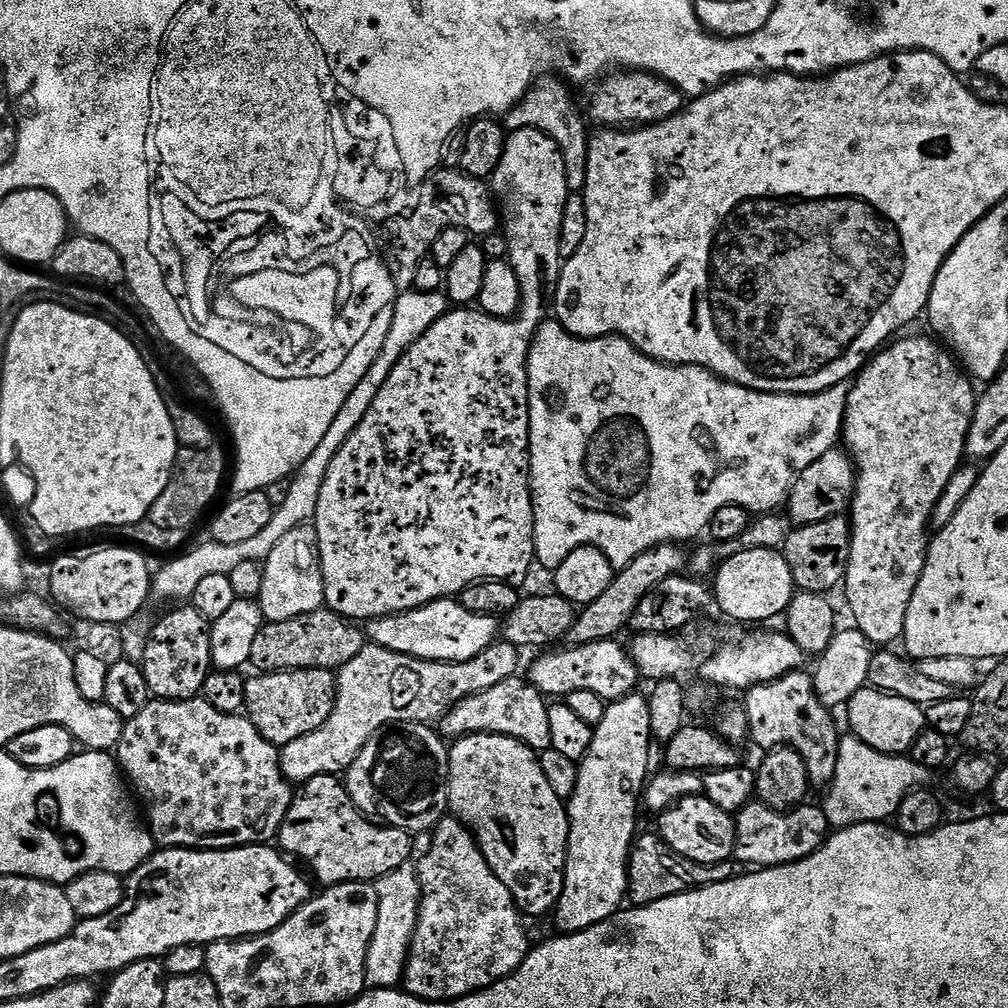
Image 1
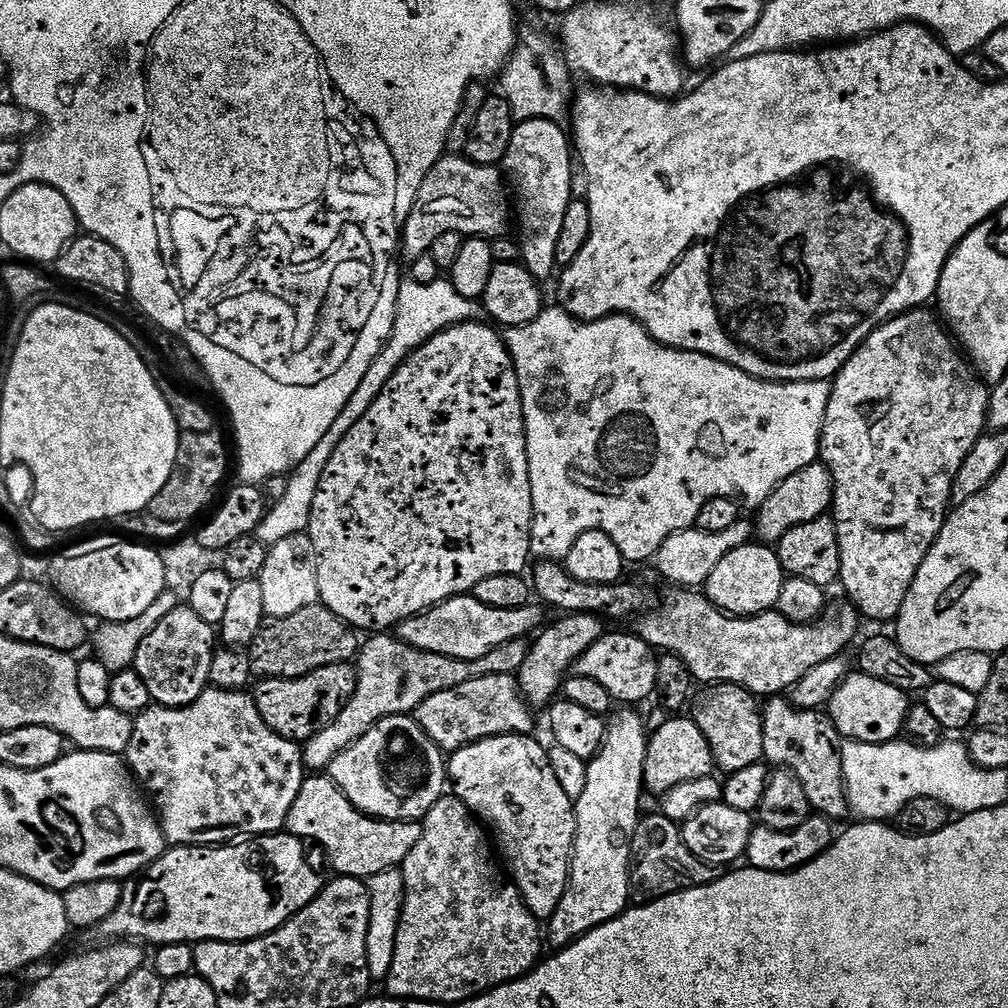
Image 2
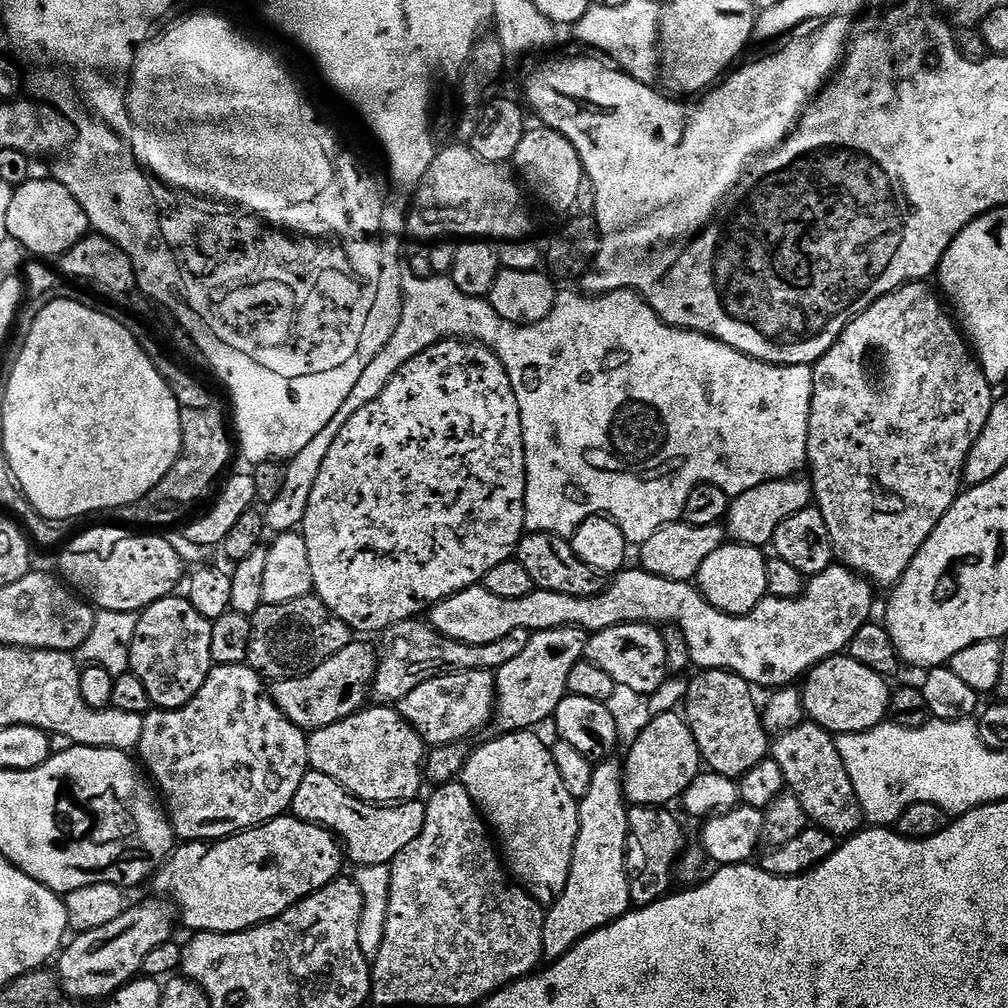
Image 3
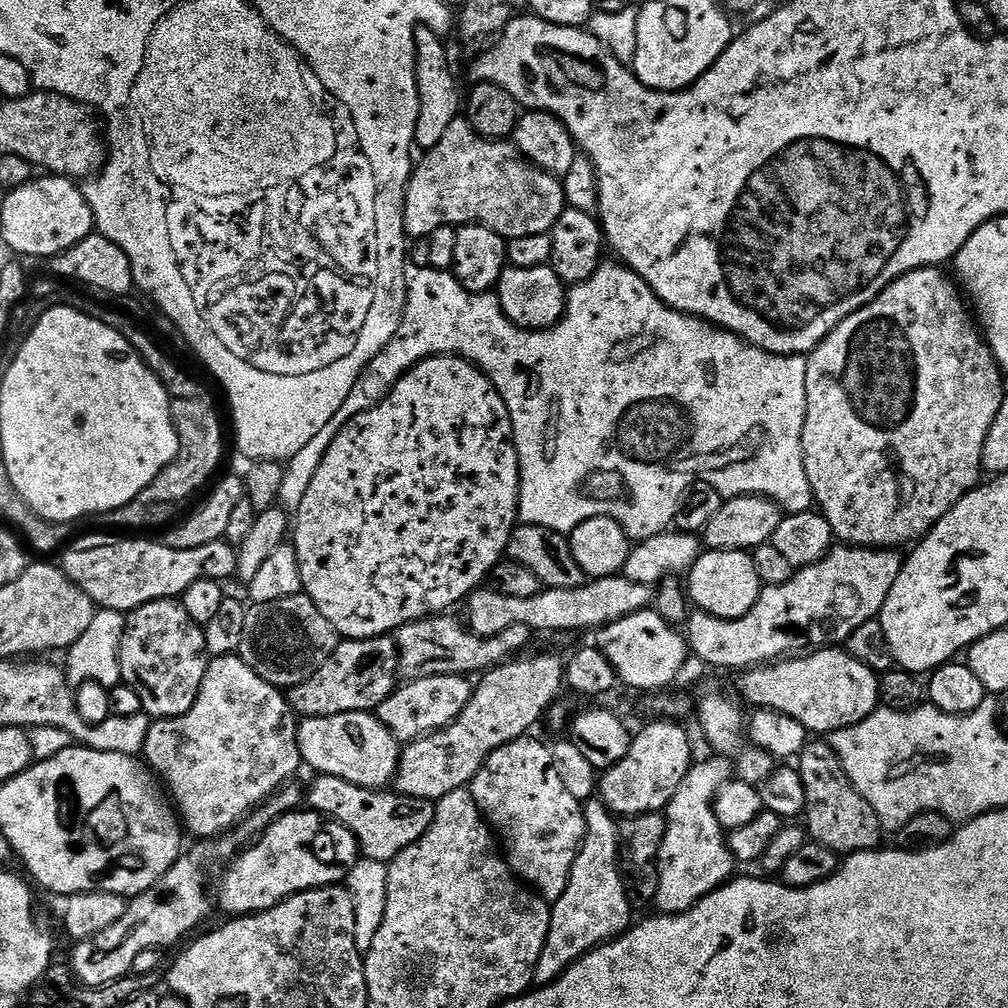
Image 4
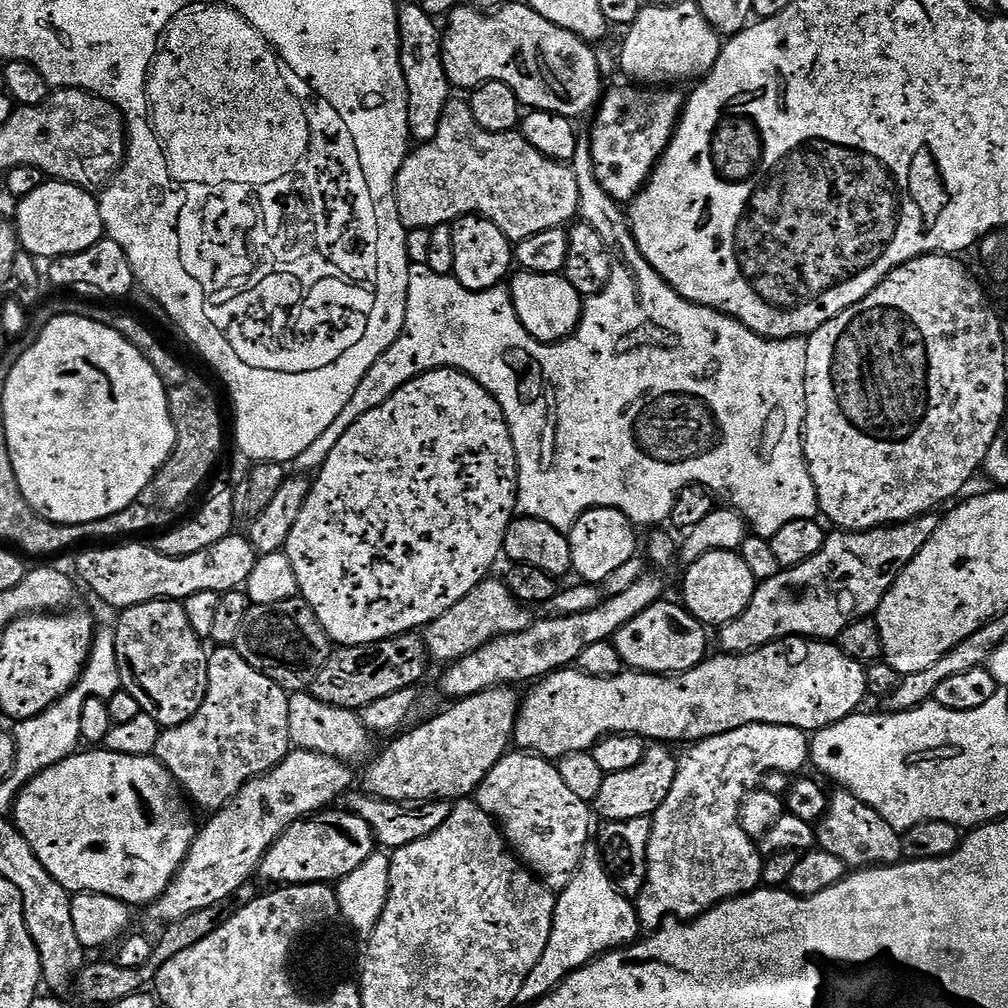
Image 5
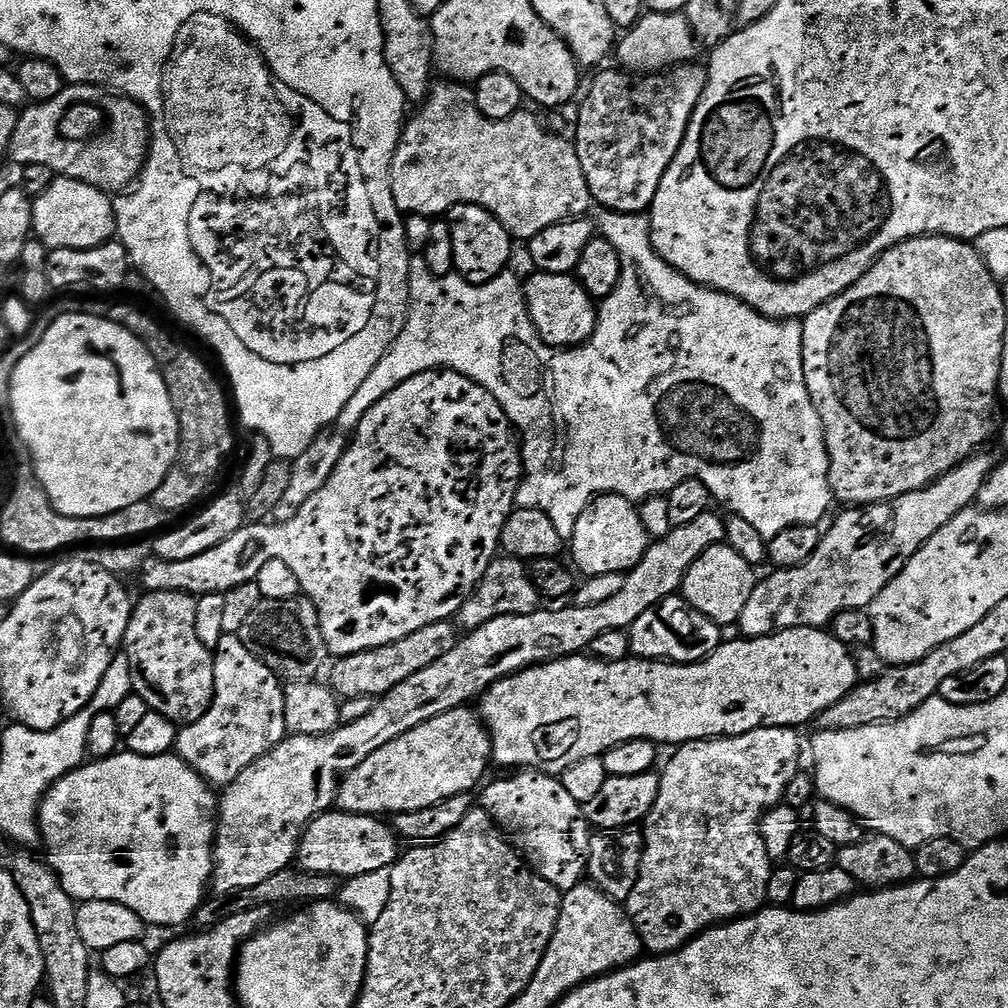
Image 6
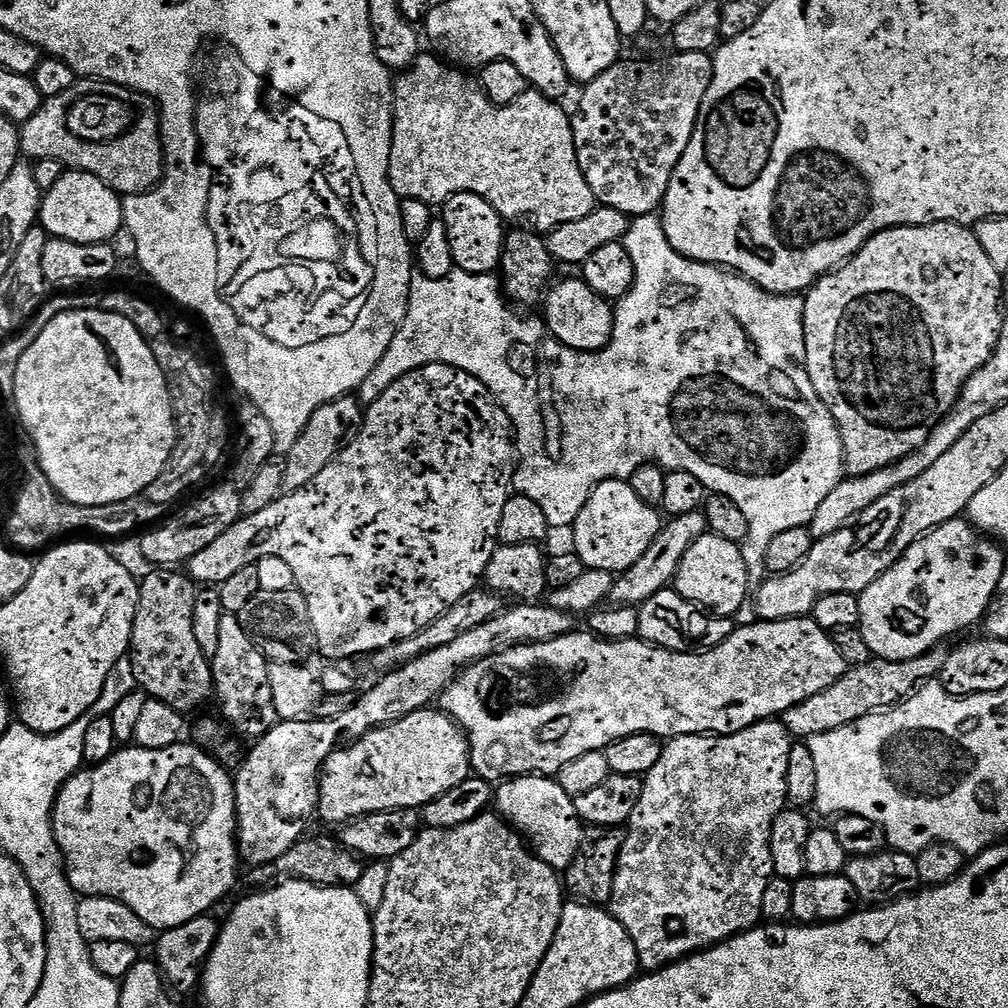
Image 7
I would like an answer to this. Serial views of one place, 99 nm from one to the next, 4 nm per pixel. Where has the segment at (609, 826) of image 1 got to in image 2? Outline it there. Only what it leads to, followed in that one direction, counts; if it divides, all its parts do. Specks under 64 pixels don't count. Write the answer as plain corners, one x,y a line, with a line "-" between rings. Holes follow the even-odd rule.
620,710
607,721
604,734
604,747
587,761
588,781
586,790
576,801
576,840
572,843
570,857
570,875
568,888
564,891
558,910
546,924
546,940
559,950
573,944
575,940
602,926
607,920
621,916
629,907
630,901
630,869
632,867
632,839
636,827
640,825
640,792
645,791
644,767
646,766
646,750
649,733
644,732
644,720
636,710

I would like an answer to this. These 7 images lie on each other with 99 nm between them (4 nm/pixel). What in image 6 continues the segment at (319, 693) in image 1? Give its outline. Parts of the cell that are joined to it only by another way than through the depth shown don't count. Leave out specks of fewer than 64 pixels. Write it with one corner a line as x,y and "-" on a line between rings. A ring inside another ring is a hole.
451,619
439,620
430,626
422,626
422,630
414,630
414,634
406,634
406,638
398,638
398,642
390,642
386,646
371,648
365,652
355,652
349,656
341,656
335,661
332,673
326,677
337,697
353,700
370,696
385,696
394,686
406,682
418,670
430,666
430,662
438,662
442,654
449,652
458,639
456,628

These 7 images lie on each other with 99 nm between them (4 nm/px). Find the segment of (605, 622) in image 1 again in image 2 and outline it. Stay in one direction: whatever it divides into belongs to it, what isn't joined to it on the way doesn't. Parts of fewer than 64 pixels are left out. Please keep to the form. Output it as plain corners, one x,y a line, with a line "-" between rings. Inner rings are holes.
590,612
564,614
559,618
561,620
553,628
545,627
531,641
526,662
522,662
518,673
520,695
536,710
551,705
557,699
566,679
566,673
575,665
576,660
582,654
586,654
586,650
590,650
590,646
594,646
594,642
606,632
606,627
604,628
603,622
600,621
603,619

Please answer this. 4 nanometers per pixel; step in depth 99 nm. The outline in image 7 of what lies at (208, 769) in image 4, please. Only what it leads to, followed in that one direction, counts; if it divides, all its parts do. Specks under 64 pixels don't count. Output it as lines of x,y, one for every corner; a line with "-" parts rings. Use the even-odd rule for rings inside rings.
226,614
222,618
222,626
218,629
218,650
210,657
210,663
214,696
220,699
220,708
225,716
223,719
244,736
259,738
266,735
278,722
274,694
270,694
270,661
261,654
258,646
254,646
254,642
250,642
240,624
239,615

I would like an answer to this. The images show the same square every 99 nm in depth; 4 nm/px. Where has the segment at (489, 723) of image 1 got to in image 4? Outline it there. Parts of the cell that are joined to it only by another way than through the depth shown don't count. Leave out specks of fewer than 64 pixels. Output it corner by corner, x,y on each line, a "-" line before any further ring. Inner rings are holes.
438,675
422,677
419,680
409,679
389,694
386,702
375,708
374,714
395,734
401,745
407,746
418,738
450,726
450,722
454,722
458,714
466,710
473,695
474,684
467,675

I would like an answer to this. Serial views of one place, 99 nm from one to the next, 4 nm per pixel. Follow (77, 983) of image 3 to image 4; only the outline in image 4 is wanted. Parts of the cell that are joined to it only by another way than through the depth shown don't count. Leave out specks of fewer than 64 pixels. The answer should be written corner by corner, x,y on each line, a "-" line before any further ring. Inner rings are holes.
221,834
215,838
204,838
150,886
150,890
131,897
128,909
114,926
106,926
102,934
79,941
72,952
70,967
72,975
86,986
102,986
129,975
134,966
134,958
142,954
142,950
159,948
167,950
171,944
182,939
190,932
195,933
200,923
208,916
214,904
208,901
204,893
204,875
211,868
227,865
237,855
238,847
231,840
231,835

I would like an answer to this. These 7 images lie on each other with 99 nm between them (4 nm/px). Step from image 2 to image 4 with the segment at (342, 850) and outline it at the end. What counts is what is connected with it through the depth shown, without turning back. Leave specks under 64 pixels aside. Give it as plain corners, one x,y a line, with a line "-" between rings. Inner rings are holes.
333,776
315,777
316,781
306,788
306,804
313,812
319,812
338,821
353,832
360,843
361,853
370,860
391,862
404,848
409,848
430,826
436,817
436,805
426,798
403,796
395,790
377,790
354,786

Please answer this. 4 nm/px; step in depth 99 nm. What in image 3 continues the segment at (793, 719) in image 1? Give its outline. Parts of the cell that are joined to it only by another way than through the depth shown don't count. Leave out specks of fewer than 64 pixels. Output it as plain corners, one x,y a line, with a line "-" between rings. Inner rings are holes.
811,722
799,724
794,730
781,732
775,737
770,748
770,756
778,762
782,770
787,791
796,796
798,802
802,802
802,810
806,810
809,821
815,827
837,838
854,836
861,831
866,817
861,809
858,794
854,790
854,782
842,762
842,754
838,754
833,733

